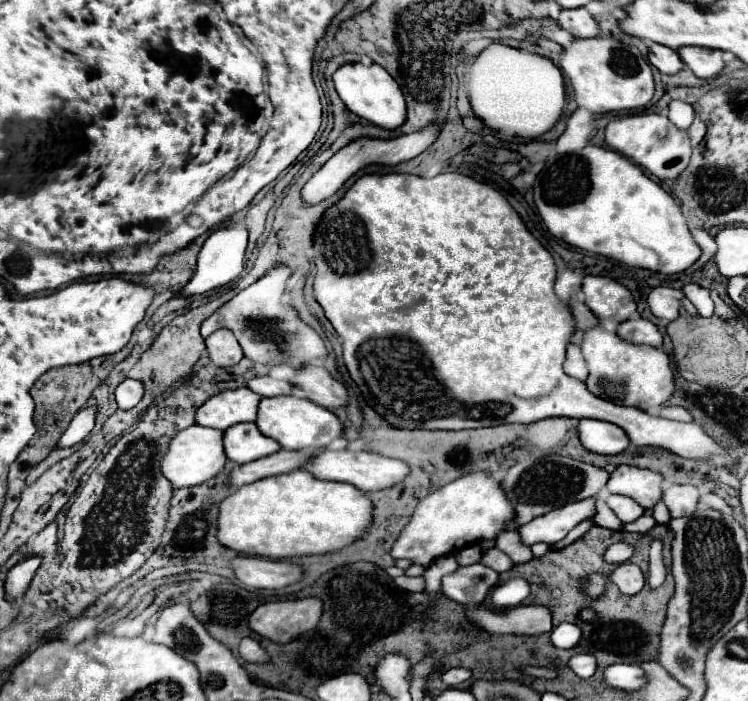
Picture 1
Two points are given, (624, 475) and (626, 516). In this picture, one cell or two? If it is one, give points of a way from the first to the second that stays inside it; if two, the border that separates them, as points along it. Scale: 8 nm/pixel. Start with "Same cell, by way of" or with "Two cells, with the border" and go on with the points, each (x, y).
Two cells, with the border (607, 494), (628, 496), (629, 498), (635, 500), (635, 502), (637, 502), (637, 504), (639, 504), (639, 506), (642, 506), (644, 509)

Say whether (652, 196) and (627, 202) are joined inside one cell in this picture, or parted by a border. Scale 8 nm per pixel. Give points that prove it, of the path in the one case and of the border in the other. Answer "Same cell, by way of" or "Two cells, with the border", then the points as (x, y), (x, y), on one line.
Same cell, by way of (640, 196)

